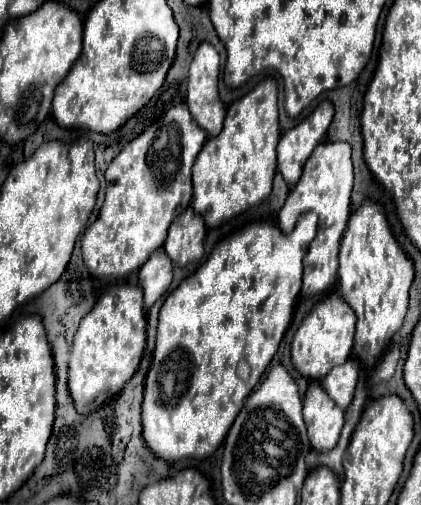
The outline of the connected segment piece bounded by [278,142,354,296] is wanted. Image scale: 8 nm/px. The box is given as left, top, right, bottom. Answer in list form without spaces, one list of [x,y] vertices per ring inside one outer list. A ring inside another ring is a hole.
[[[320,142],[312,156],[308,158],[304,172],[300,176],[300,182],[290,190],[280,214],[278,214],[278,226],[282,232],[292,232],[298,218],[308,210],[318,212],[320,216],[320,228],[316,234],[316,240],[310,244],[310,250],[304,258],[304,282],[302,282],[302,296],[316,296],[330,288],[336,282],[338,274],[338,246],[350,216],[350,194],[354,184],[354,172],[352,172],[352,156],[350,156],[350,144],[348,142]]]

